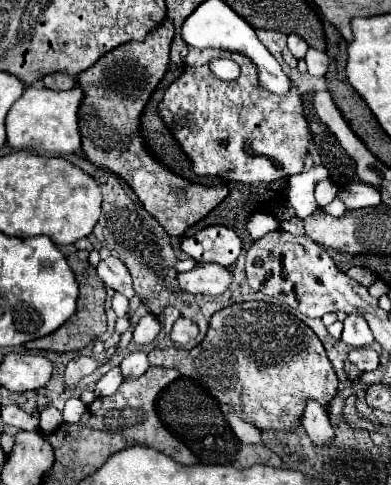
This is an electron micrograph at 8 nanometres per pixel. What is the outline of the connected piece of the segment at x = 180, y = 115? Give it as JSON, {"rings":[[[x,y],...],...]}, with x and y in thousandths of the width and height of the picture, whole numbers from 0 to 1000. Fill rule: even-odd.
{"rings":[[[483,97],[473,146],[427,179],[407,212],[407,241],[478,320],[488,353],[514,365],[560,365],[575,377],[606,373],[632,381],[734,369],[775,353],[790,320],[795,274],[775,241],[765,184],[744,184],[734,196],[668,188],[657,179],[657,142],[616,109]],[[550,118],[586,118],[611,130],[611,163],[555,163],[535,138]],[[657,307],[683,311],[662,315]]]}

